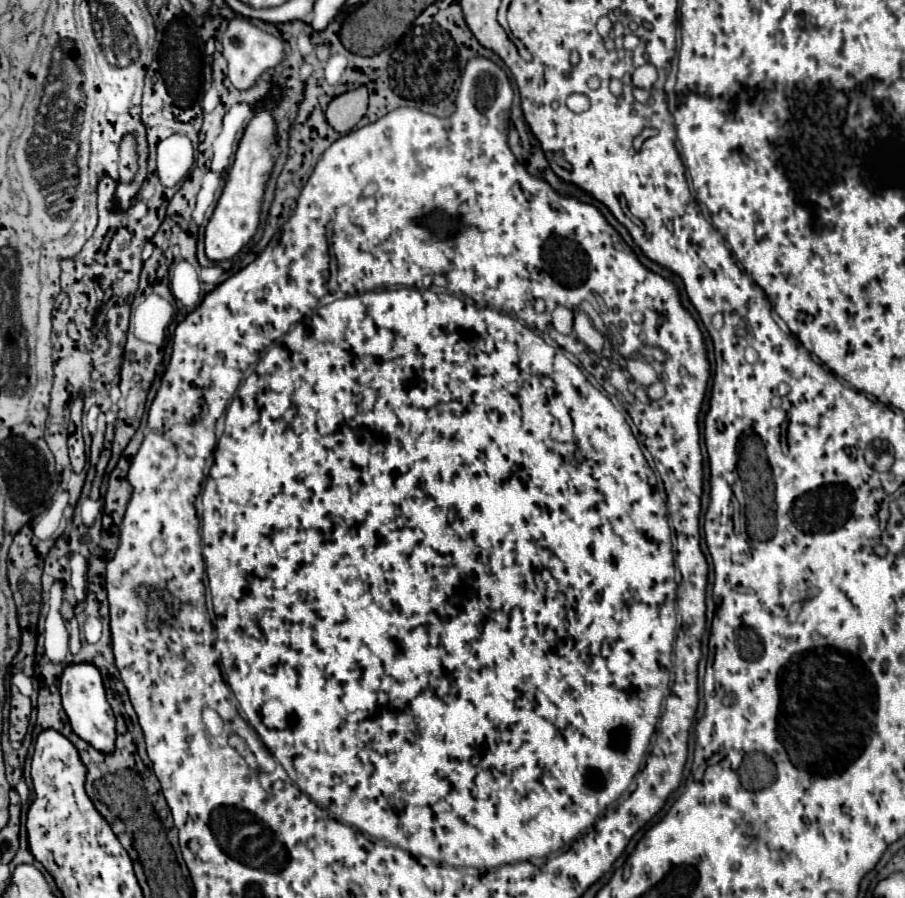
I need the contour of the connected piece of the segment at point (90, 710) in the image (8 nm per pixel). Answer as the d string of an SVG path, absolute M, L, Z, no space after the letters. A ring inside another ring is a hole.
M79 663L79 665L69 665L63 675L61 675L61 699L63 699L63 709L69 717L69 723L73 731L93 745L101 753L113 753L115 751L115 715L111 711L111 705L107 703L105 697L105 687L101 673L95 665L91 663Z

